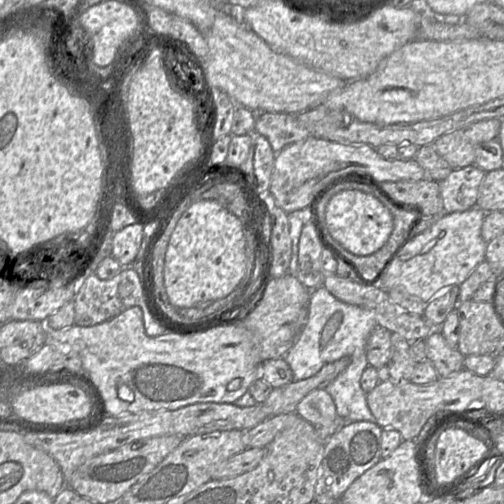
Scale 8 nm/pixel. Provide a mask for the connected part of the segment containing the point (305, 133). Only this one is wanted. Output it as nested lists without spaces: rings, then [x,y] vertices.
[[[278,112],[256,113],[253,133],[266,137],[275,153],[310,136],[309,131],[297,120],[296,114]]]

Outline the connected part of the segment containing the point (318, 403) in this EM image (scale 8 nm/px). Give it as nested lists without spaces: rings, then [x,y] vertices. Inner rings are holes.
[[[316,389],[308,393],[298,403],[296,413],[315,427],[330,426],[337,418],[335,403],[326,389]]]

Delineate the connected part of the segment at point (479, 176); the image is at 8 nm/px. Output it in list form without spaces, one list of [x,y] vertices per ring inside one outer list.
[[[477,165],[453,169],[439,182],[443,213],[462,212],[477,206],[479,186],[486,172]]]

